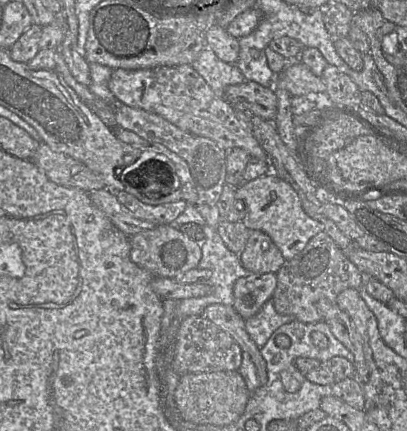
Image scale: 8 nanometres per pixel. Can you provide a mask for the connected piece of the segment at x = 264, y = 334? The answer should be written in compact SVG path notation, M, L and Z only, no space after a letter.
M269 299L256 315L245 320L245 327L251 339L261 348L275 330L294 320L293 315L277 313L272 299Z

